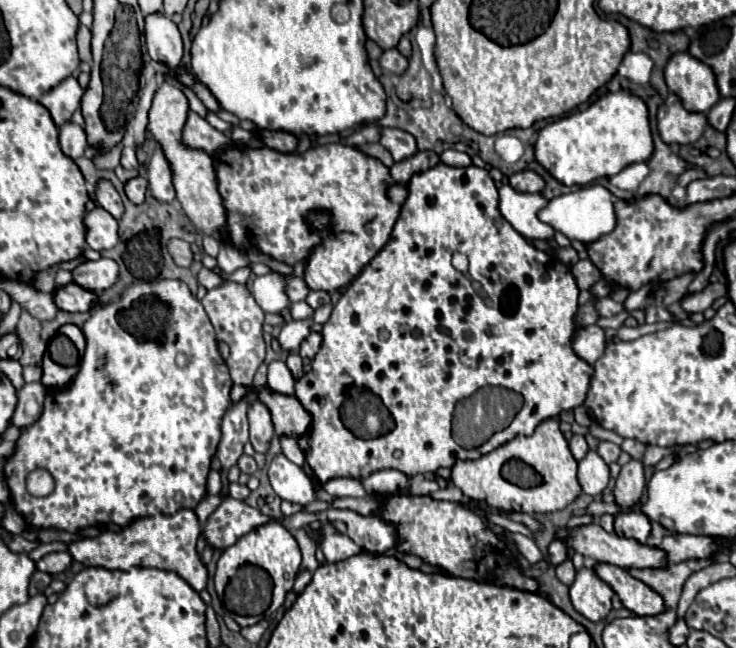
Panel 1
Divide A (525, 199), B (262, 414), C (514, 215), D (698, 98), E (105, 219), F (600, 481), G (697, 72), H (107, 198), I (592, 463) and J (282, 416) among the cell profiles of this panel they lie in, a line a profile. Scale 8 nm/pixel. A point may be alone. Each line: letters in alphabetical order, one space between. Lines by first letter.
A C
B
D G
E
F I
H
J

